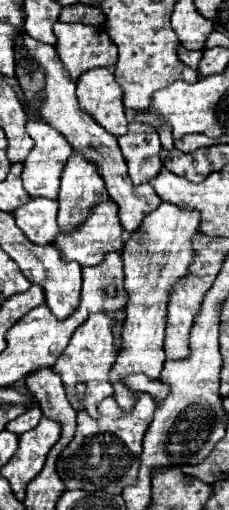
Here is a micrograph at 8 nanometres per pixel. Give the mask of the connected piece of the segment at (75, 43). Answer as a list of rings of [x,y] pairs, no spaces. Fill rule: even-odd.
[[[57,21],[53,31],[59,41],[59,59],[73,81],[77,81],[89,69],[113,67],[117,63],[117,47],[109,39],[105,27]]]

